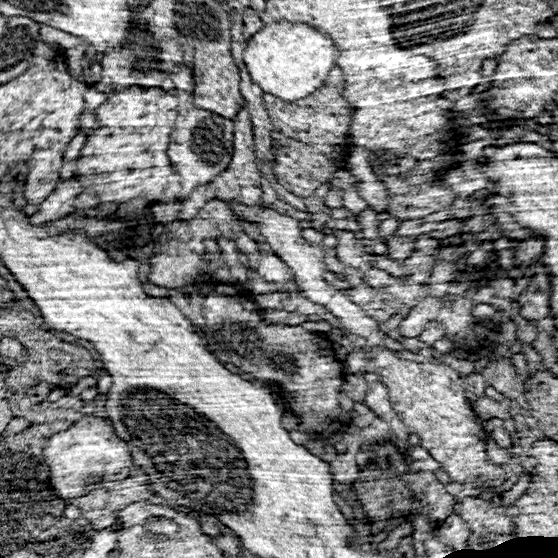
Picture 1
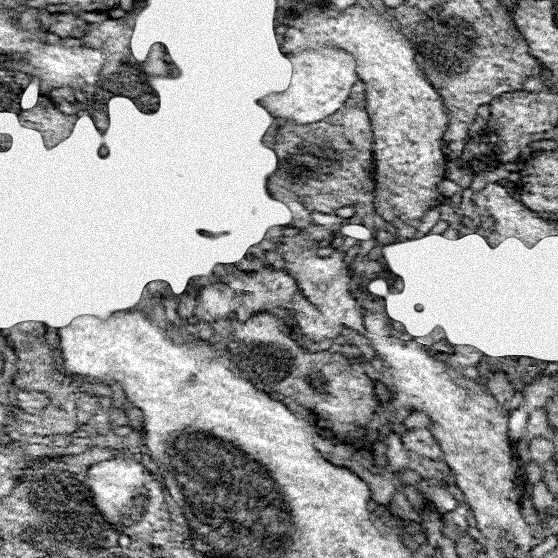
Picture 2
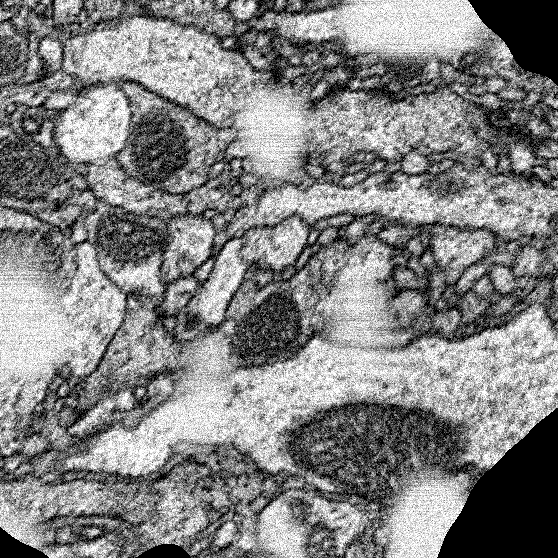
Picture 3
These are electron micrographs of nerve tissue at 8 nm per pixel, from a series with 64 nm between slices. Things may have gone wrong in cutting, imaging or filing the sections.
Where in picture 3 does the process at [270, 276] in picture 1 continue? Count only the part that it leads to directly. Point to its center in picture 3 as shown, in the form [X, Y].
[209, 305]

